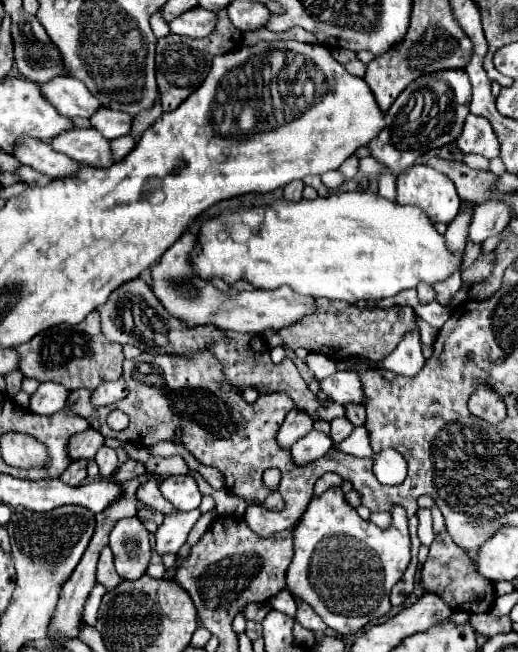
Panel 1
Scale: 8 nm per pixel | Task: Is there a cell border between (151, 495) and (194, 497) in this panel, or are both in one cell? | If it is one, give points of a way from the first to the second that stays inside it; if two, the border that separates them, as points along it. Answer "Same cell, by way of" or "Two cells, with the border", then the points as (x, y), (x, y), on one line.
Two cells, with the border (159, 481), (158, 486), (161, 490), (161, 493), (178, 510)

